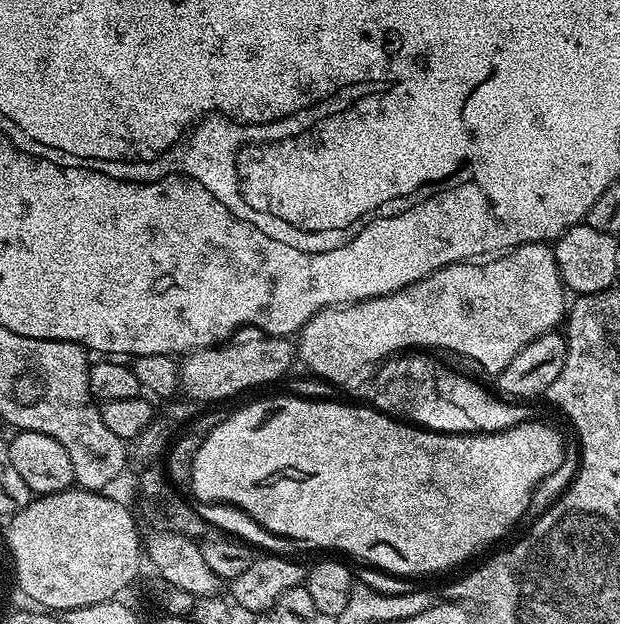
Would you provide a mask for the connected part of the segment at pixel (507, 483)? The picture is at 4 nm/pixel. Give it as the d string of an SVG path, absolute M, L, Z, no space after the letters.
M272 396L269 400L256 400L253 404L248 404L245 408L240 408L237 412L232 412L224 421L221 422L217 428L212 428L208 432L208 437L205 435L200 441L198 446L198 454L194 454L194 470L192 471L192 483L190 485L190 491L193 492L193 497L196 500L205 500L206 502L222 502L223 504L233 504L238 506L244 511L250 518L257 520L261 526L266 530L270 530L276 536L289 536L292 540L299 542L301 545L307 546L307 544L313 544L316 548L333 548L333 553L343 554L345 557L353 556L356 560L365 560L368 564L373 564L376 568L381 568L384 572L393 572L396 576L424 576L427 572L444 572L447 568L452 568L455 564L463 562L467 556L475 554L479 548L484 548L487 544L495 542L499 536L504 536L520 519L527 513L529 514L532 507L532 495L539 484L552 474L560 466L564 460L566 451L566 444L560 437L560 432L556 428L551 428L548 424L543 424L539 418L533 418L522 422L518 426L513 428L507 428L501 432L478 432L475 434L457 434L454 432L430 432L427 428L421 428L411 422L405 422L403 419L387 416L384 412L377 412L375 408L371 406L365 406L365 408L359 408L356 404L335 404L332 400L303 400L300 396Z

